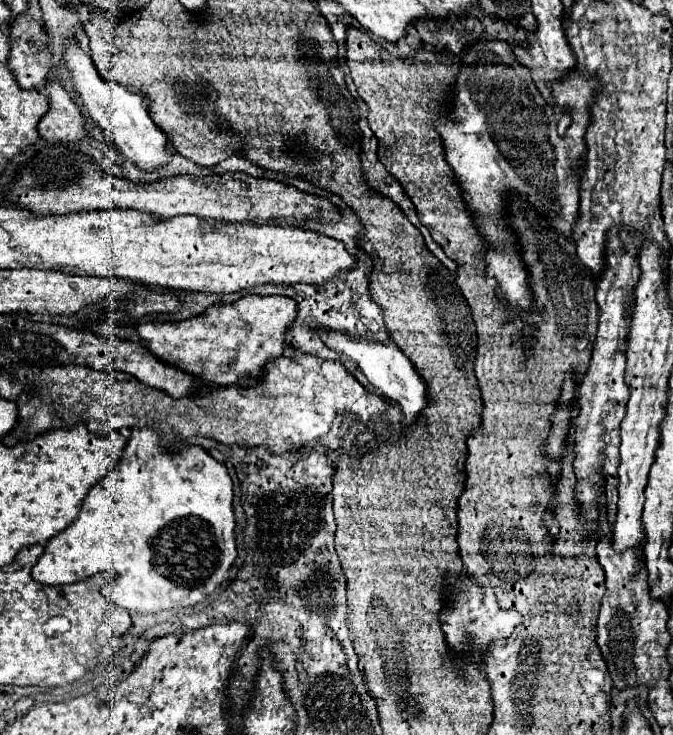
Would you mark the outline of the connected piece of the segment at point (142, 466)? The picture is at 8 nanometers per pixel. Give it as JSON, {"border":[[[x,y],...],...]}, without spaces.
{"border":[[[152,426],[134,428],[132,438],[126,442],[118,464],[100,482],[96,482],[90,488],[90,492],[86,494],[86,498],[82,502],[82,508],[80,508],[76,520],[66,530],[62,530],[60,534],[56,534],[54,538],[48,540],[48,544],[44,548],[44,554],[40,556],[40,560],[32,568],[32,578],[40,584],[46,584],[46,586],[58,586],[58,584],[80,582],[84,578],[90,578],[96,572],[107,572],[110,574],[110,580],[102,588],[102,594],[108,600],[116,602],[118,606],[126,608],[128,612],[160,612],[160,610],[170,610],[170,608],[194,606],[196,602],[200,602],[208,594],[212,594],[224,580],[228,580],[228,570],[232,568],[232,564],[238,556],[236,542],[234,542],[236,522],[234,522],[234,510],[232,510],[232,498],[234,498],[232,488],[234,488],[232,478],[230,478],[226,466],[222,462],[214,460],[210,454],[206,454],[204,448],[188,446],[188,448],[182,448],[178,452],[168,452],[160,446],[160,434],[158,434],[156,428],[152,428]]]}

